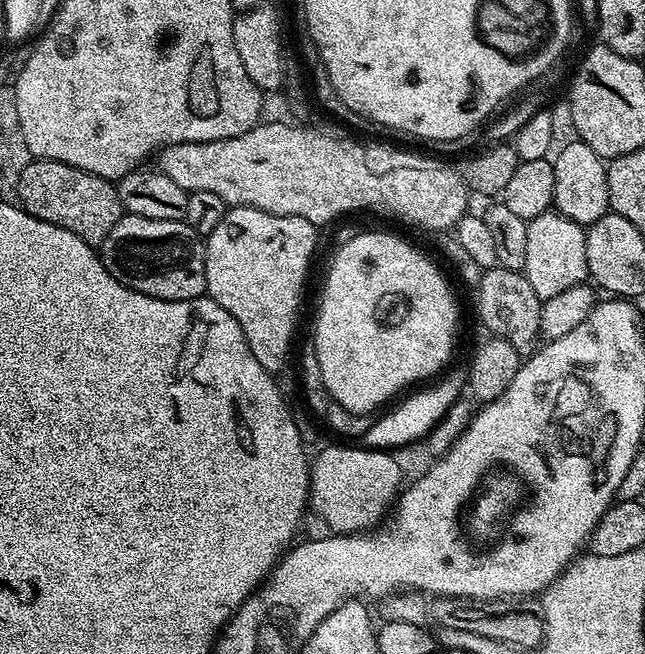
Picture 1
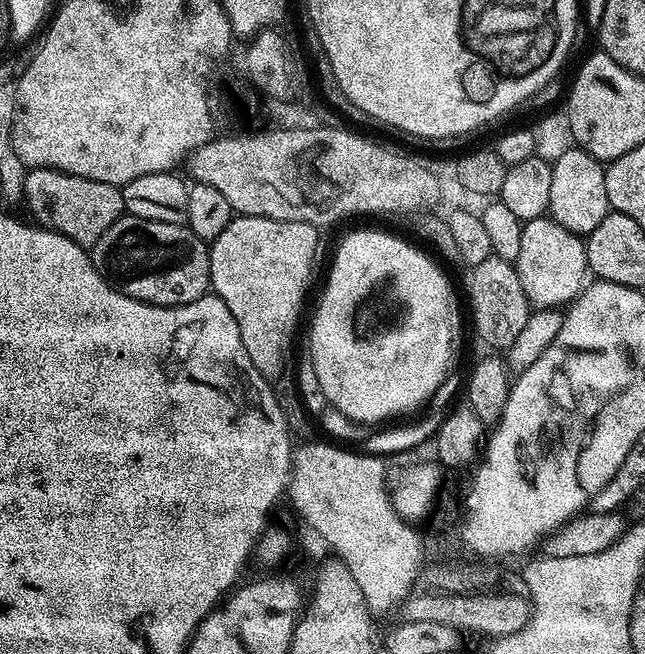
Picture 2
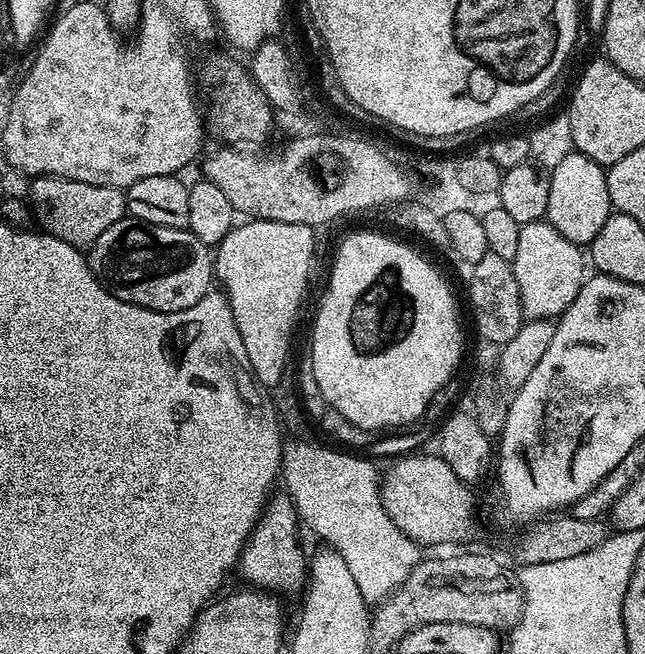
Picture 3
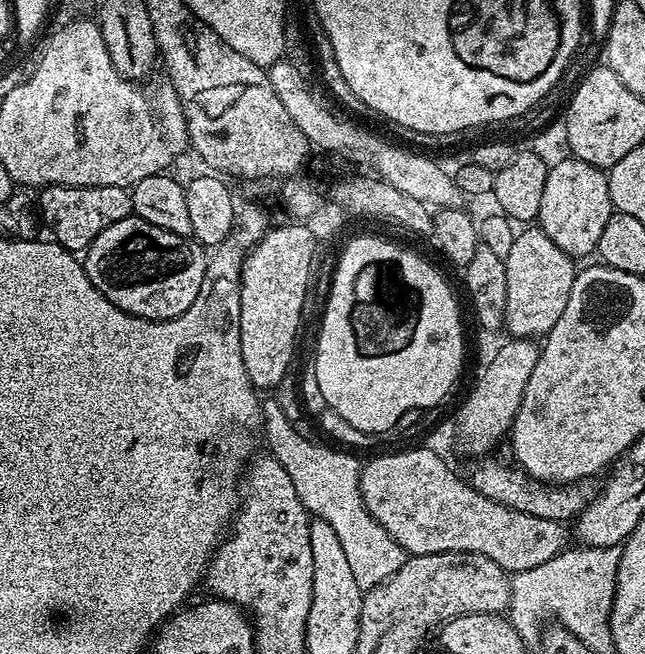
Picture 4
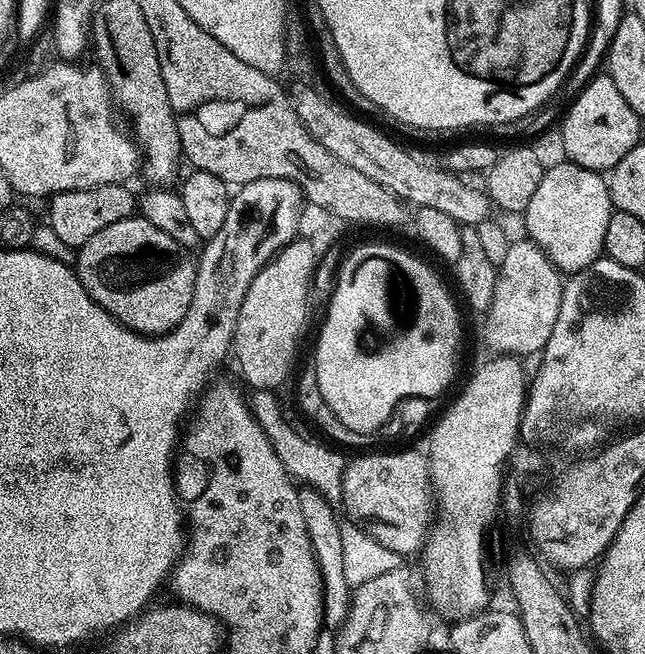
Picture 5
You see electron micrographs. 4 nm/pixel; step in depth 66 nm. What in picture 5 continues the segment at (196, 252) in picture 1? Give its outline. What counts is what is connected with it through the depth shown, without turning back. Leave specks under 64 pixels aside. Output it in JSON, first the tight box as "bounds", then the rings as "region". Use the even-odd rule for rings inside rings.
{"bounds":[74,214,198,336],"region":[[[137,214],[126,218],[122,222],[114,222],[114,226],[106,226],[99,234],[94,234],[90,242],[86,242],[78,249],[80,256],[74,263],[76,277],[82,282],[86,294],[102,306],[118,322],[122,322],[127,328],[141,332],[143,336],[163,336],[171,328],[176,328],[182,318],[190,310],[190,302],[194,298],[194,286],[198,275],[198,264],[191,260],[189,249],[183,248],[170,234],[158,230],[150,222],[146,222],[143,216]]]}

